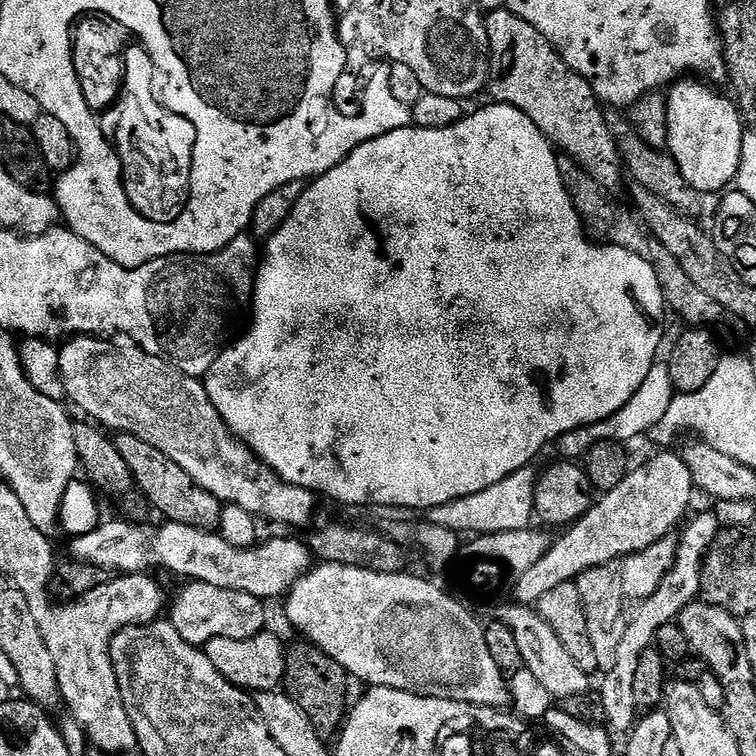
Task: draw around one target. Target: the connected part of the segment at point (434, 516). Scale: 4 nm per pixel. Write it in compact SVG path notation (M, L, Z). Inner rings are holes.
M529 466L502 478L502 482L494 482L487 490L478 490L478 494L470 494L466 498L458 498L454 502L446 502L442 506L431 509L430 520L433 524L444 525L458 534L481 534L522 530L533 523L536 510L536 482L538 472Z

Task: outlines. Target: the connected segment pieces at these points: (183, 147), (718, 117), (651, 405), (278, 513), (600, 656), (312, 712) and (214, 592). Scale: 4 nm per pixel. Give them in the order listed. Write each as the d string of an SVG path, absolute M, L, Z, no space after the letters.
M136 40L127 45L124 54L124 87L120 89L120 99L103 113L102 123L104 133L111 139L113 148L116 149L120 164L124 168L124 189L128 195L128 201L150 222L170 224L181 212L186 210L188 202L192 200L192 166L194 160L190 156L190 146L194 140L194 134L198 134L198 126L188 122L188 116L178 116L178 111L170 104L164 102L162 92L162 69L148 43Z
M696 78L677 80L671 85L666 99L668 155L674 158L674 162L678 162L682 178L686 178L686 182L690 182L694 190L698 190L701 194L723 193L731 185L728 183L731 180L733 183L740 174L746 124L739 107L731 99L728 101L711 83L701 82Z
M667 363L653 364L650 374L646 374L646 382L642 382L642 386L638 386L634 398L630 398L630 402L626 402L626 406L622 406L622 410L610 414L610 418L606 418L602 422L587 424L585 428L570 430L560 436L558 447L560 447L561 454L564 455L561 457L568 462L580 462L585 459L596 443L604 443L607 440L629 442L628 440L636 440L639 436L647 437L652 428L658 426L658 422L662 422L675 395L677 395L677 391L672 384Z
M73 336L60 348L64 391L67 399L88 415L85 417L113 433L129 432L142 442L150 442L150 446L158 446L202 490L225 505L242 506L261 521L304 528L315 518L316 493L286 482L232 434L214 402L210 402L203 379L187 376L168 360L140 348L123 348L112 342L99 336Z
M675 535L664 536L654 546L646 546L646 550L624 556L614 562L606 562L597 568L591 568L581 574L575 581L584 603L584 613L588 618L588 637L594 646L597 665L607 670L614 666L616 651L622 642L622 634L626 634L626 626L630 619L627 604L639 605L640 601L650 598L658 586L662 586L662 578L670 574L676 561Z
M304 643L296 644L293 648L291 645L287 649L287 691L292 699L298 702L298 706L302 706L302 710L306 710L310 722L315 724L317 729L323 730L325 733L332 731L335 733L343 725L350 711L350 700L348 704L350 677L348 671L342 666L338 666L338 662L334 662L334 658L330 658L315 644Z
M188 582L183 586L185 587L184 592L177 594L176 601L173 604L171 601L170 612L172 608L172 616L170 615L170 623L176 627L178 634L182 634L182 638L186 638L188 644L203 646L214 638L250 638L265 631L267 624L264 623L268 620L267 614L264 613L266 604L258 597L238 590L222 590L218 586L199 582Z

